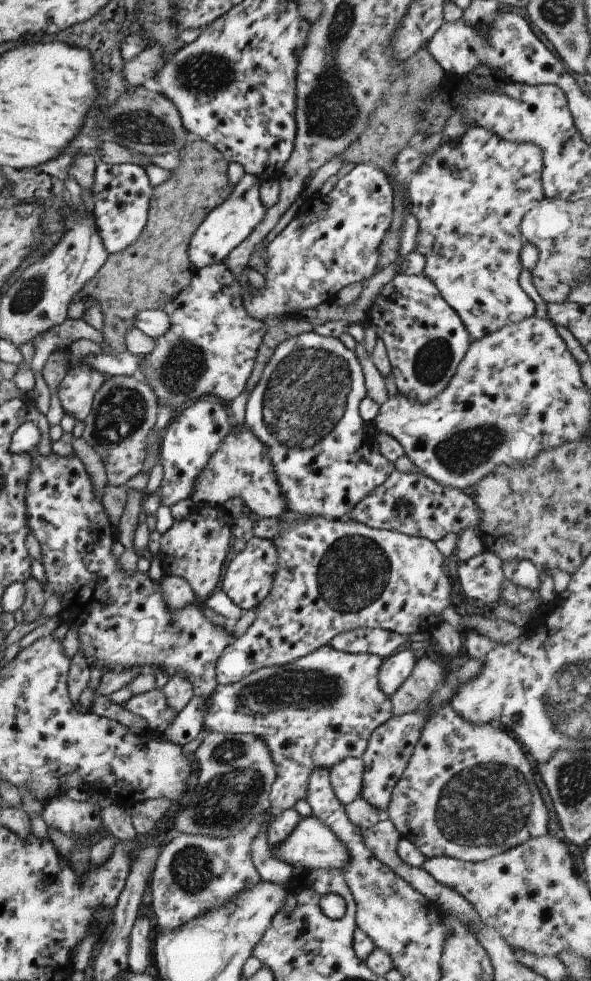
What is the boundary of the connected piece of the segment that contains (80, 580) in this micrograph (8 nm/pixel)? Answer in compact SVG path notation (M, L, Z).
M54 452L32 455L34 456L30 468L30 480L26 480L28 526L40 543L41 563L47 578L47 584L44 584L43 588L47 594L62 596L62 610L57 615L60 622L66 622L69 630L78 630L80 650L90 666L100 667L105 672L113 671L116 665L122 666L125 670L140 667L145 672L153 671L156 666L164 670L168 678L180 674L189 680L194 689L192 700L163 731L164 736L172 744L184 746L194 740L202 730L206 700L214 694L218 686L216 664L226 646L236 638L230 631L216 628L194 602L182 608L180 612L170 612L160 592L162 582L155 582L149 574L138 570L133 575L121 570L120 556L114 556L113 552L117 536L104 510L103 497L95 493L90 476L76 454L68 458L57 456Z

